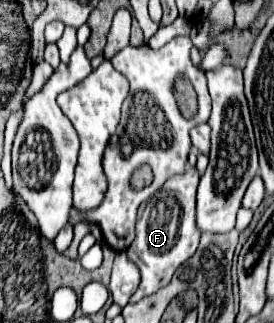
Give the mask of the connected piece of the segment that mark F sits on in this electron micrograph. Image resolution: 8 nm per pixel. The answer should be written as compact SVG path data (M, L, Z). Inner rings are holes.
M188 167L182 175L170 177L144 205L142 217L136 221L136 239L126 249L128 257L138 265L142 273L142 283L138 291L130 297L130 303L138 303L140 299L156 293L172 279L174 271L194 255L200 239L200 231L196 229L196 187L200 175L196 167Z

